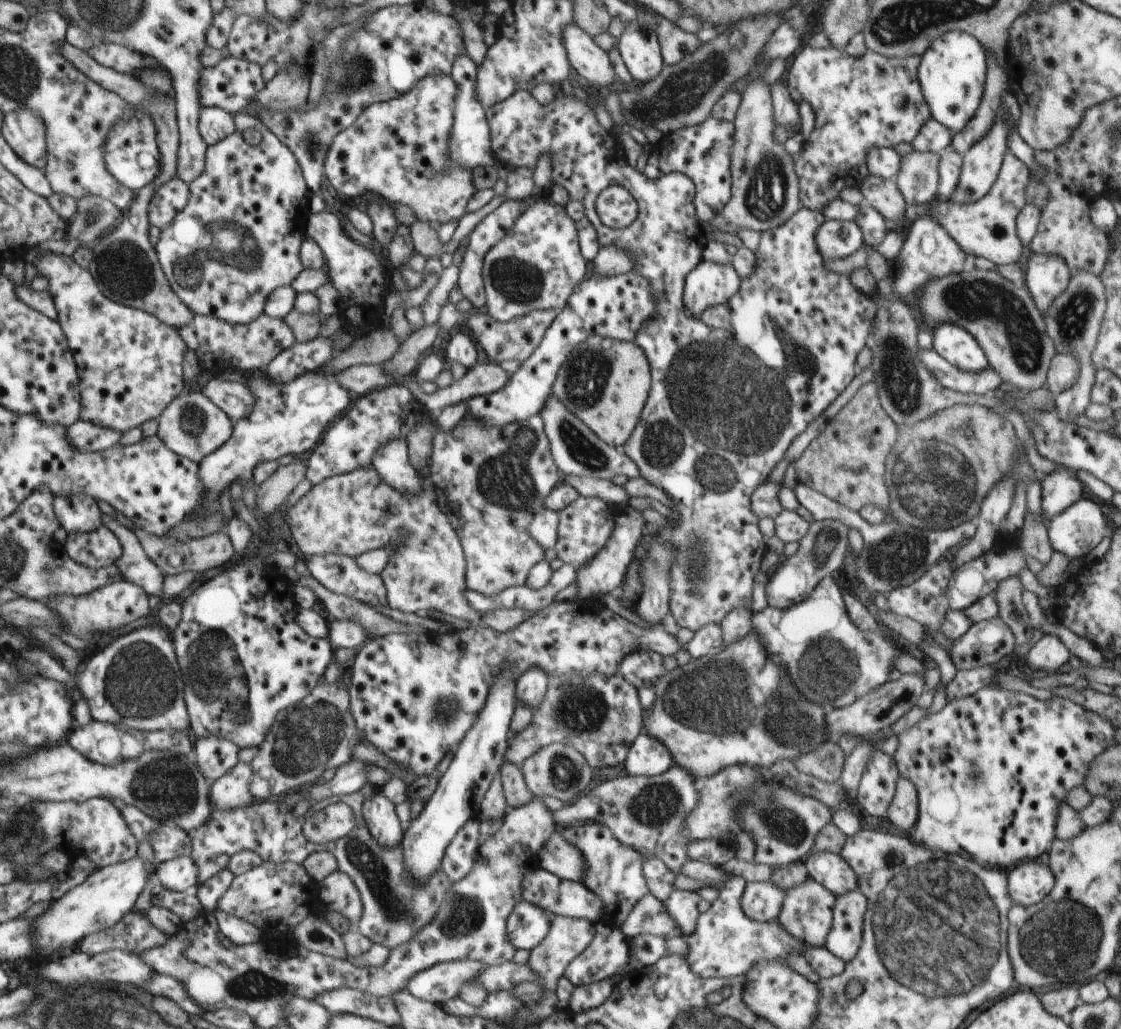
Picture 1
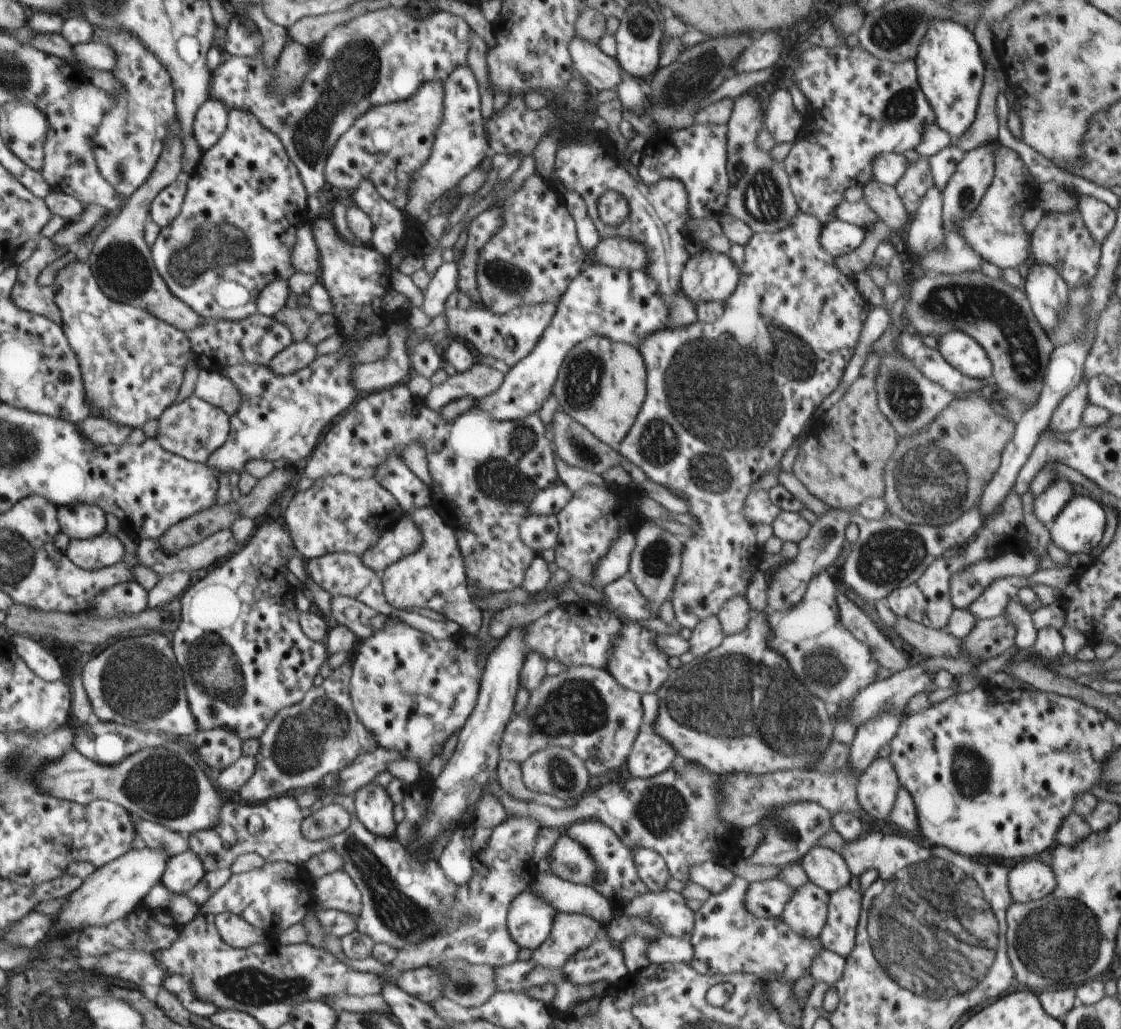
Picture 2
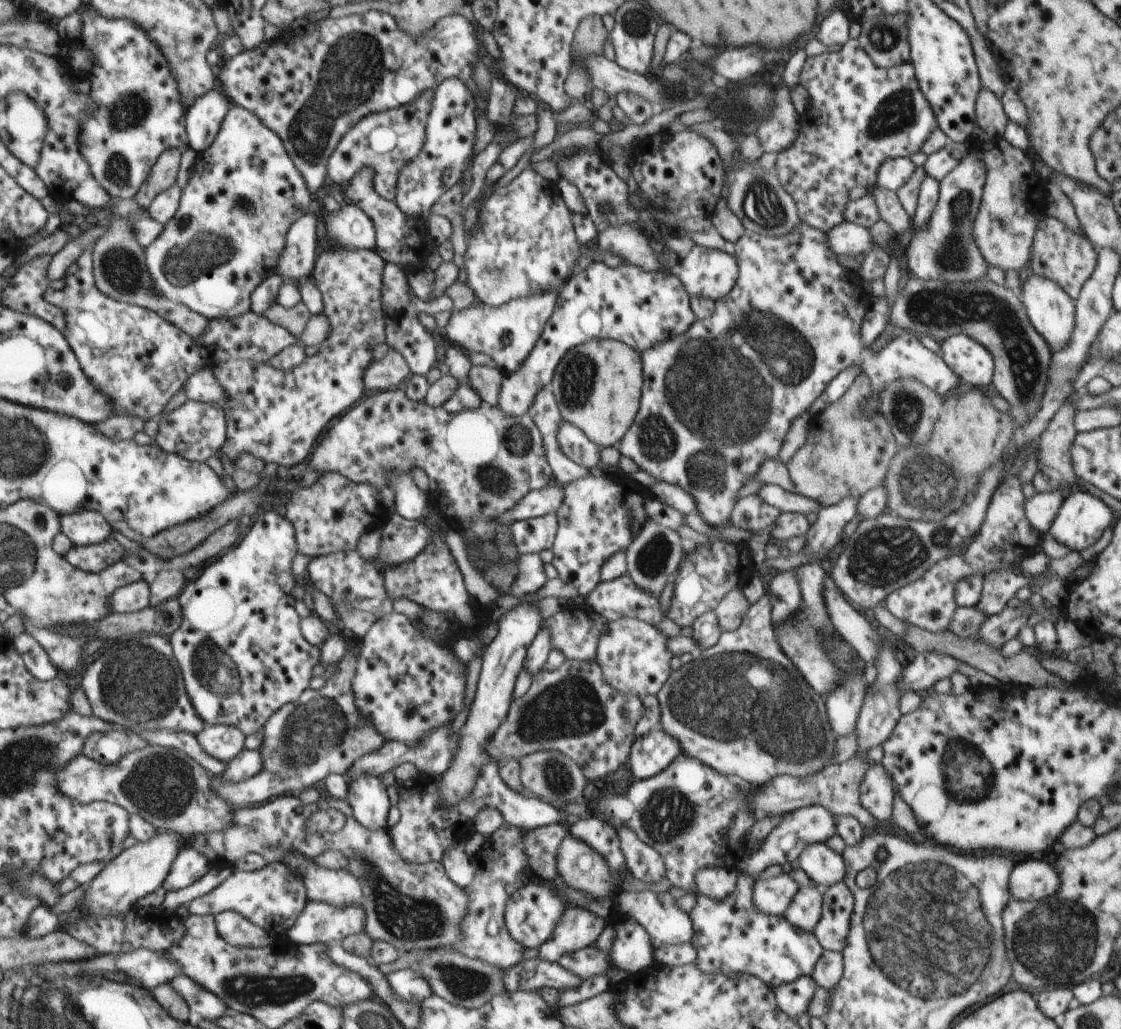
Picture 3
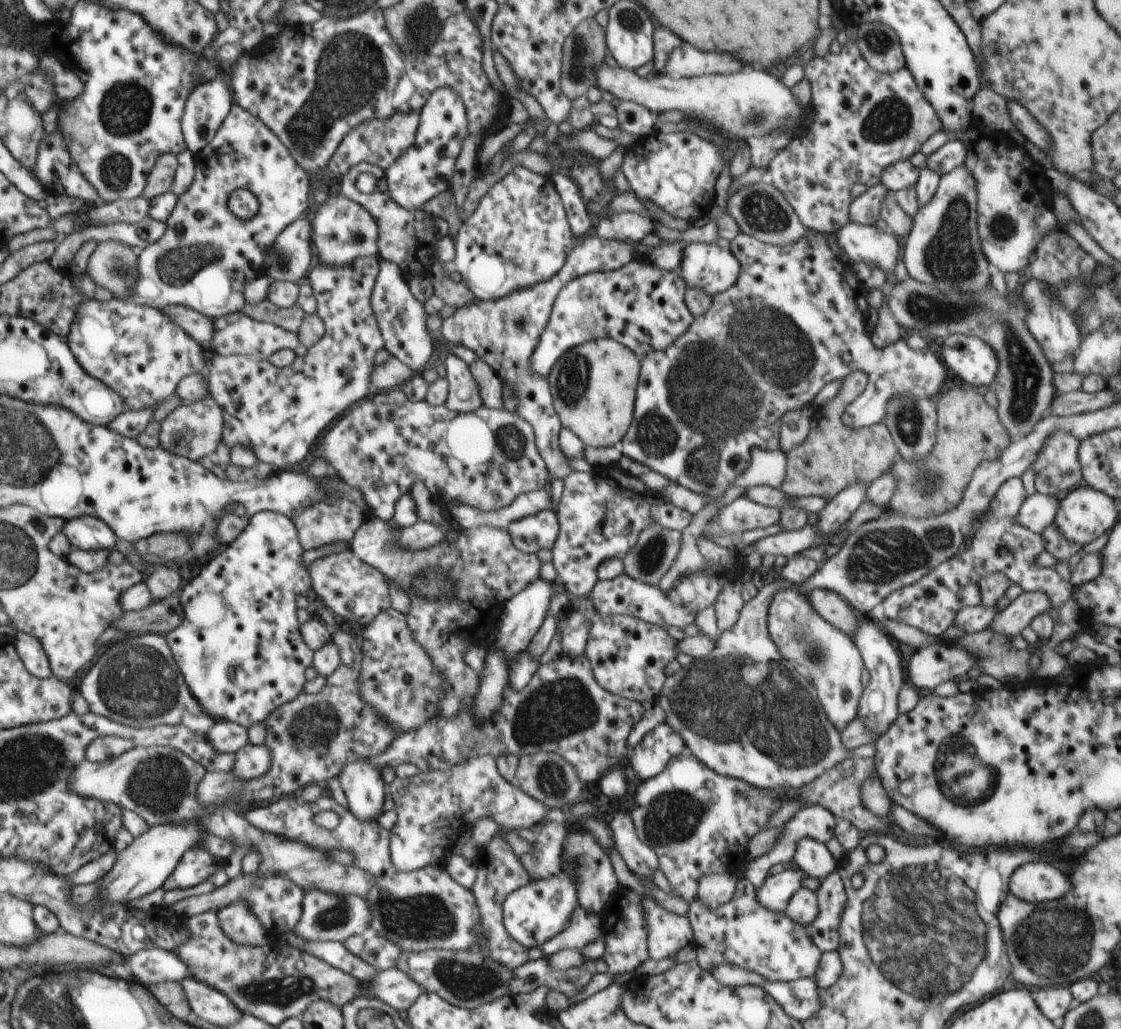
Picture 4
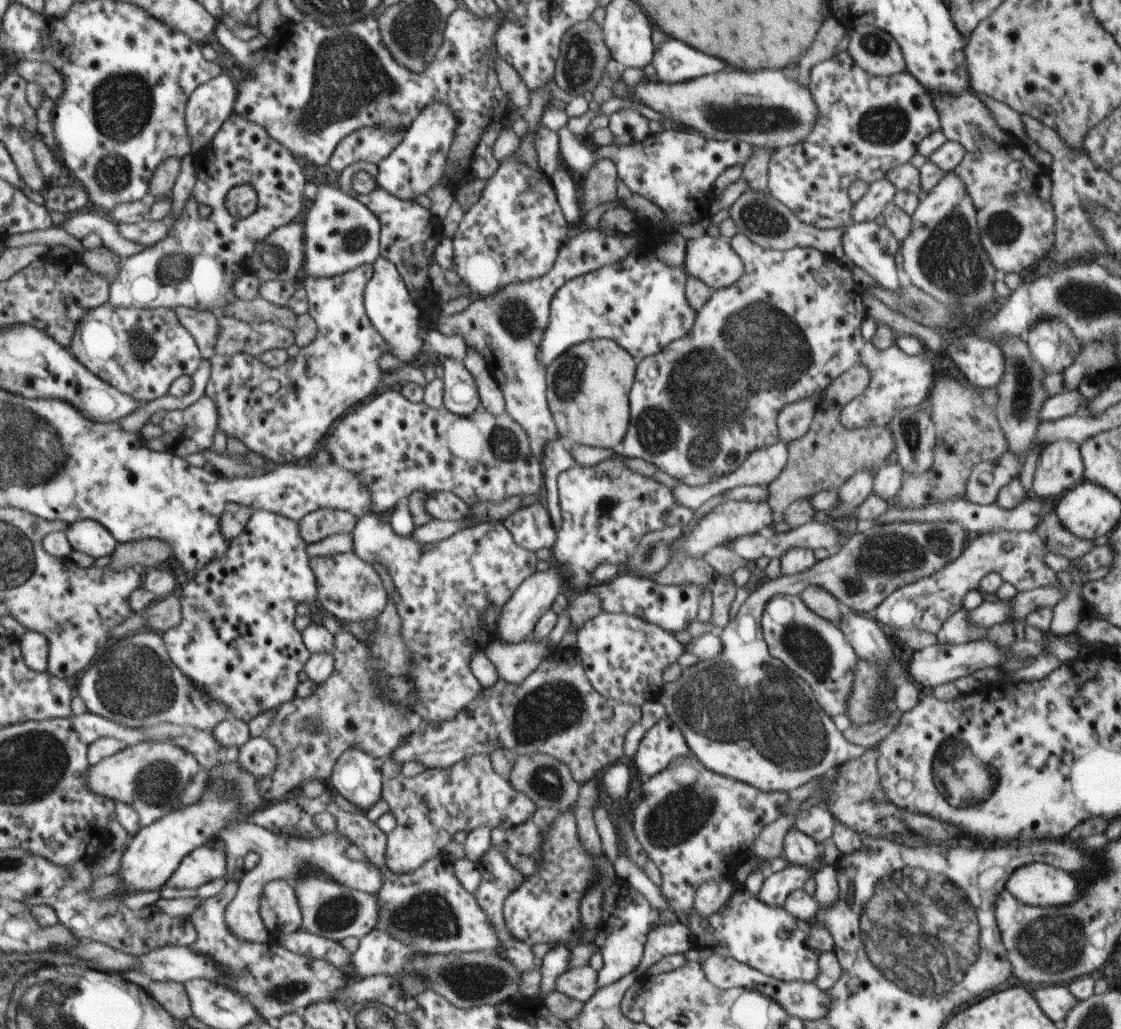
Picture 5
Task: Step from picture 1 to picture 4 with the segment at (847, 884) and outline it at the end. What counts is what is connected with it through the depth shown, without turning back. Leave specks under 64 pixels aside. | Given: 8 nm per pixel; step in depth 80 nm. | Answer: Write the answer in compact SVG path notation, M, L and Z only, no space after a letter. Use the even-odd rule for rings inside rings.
M802 839L797 844L793 865L809 877L822 880L839 868L838 861L825 843L814 839Z

